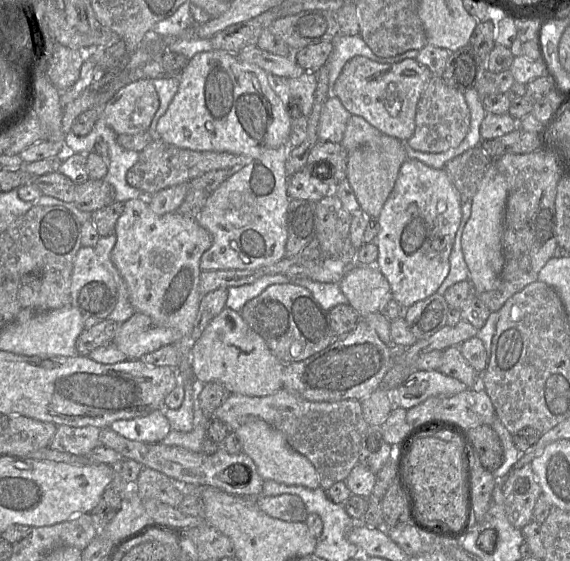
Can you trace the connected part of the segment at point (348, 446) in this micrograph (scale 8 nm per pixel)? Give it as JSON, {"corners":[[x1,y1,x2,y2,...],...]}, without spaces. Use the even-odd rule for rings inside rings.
{"corners":[[285,388,263,397,231,393,228,399,213,412,213,417,218,418,232,429,238,428,240,423,249,419,261,419,281,431,289,445,314,465,320,487,324,490,329,489,336,482,345,481,354,466,359,464,360,442,368,426,363,417,361,401,346,399,336,402,314,402,306,400]]}

